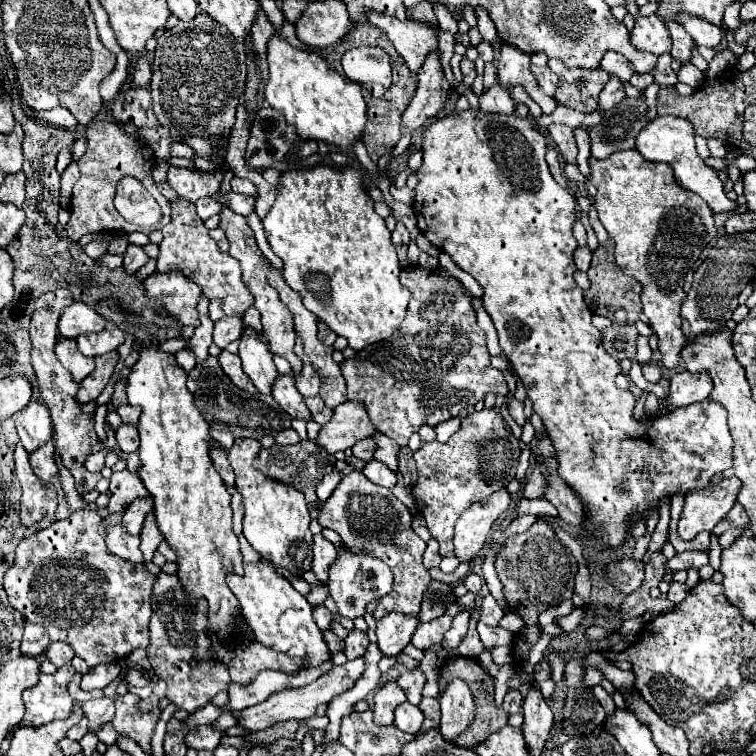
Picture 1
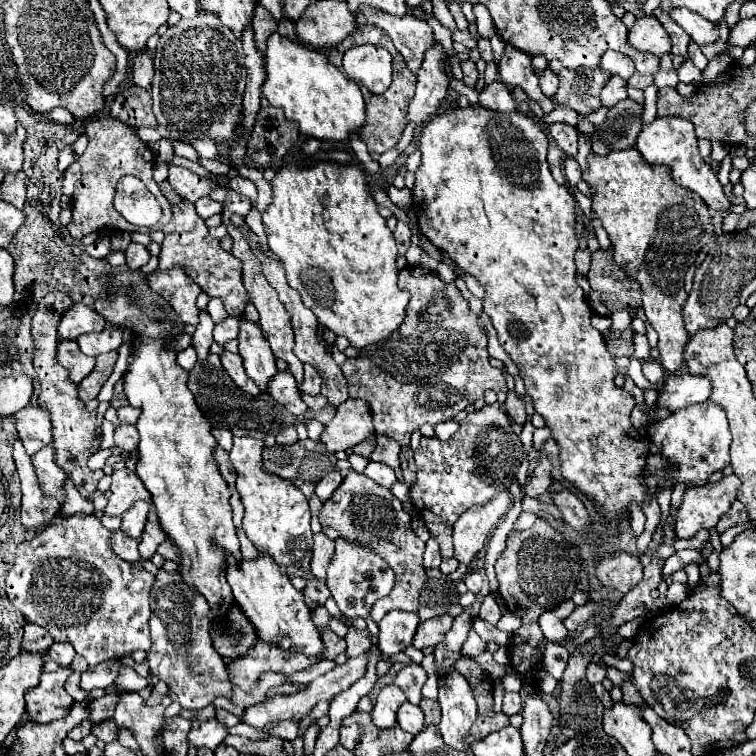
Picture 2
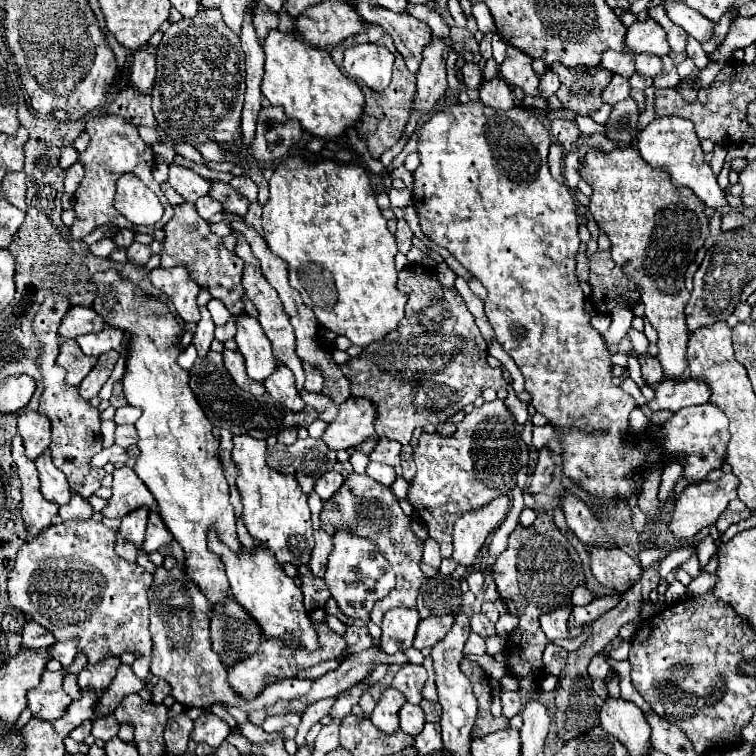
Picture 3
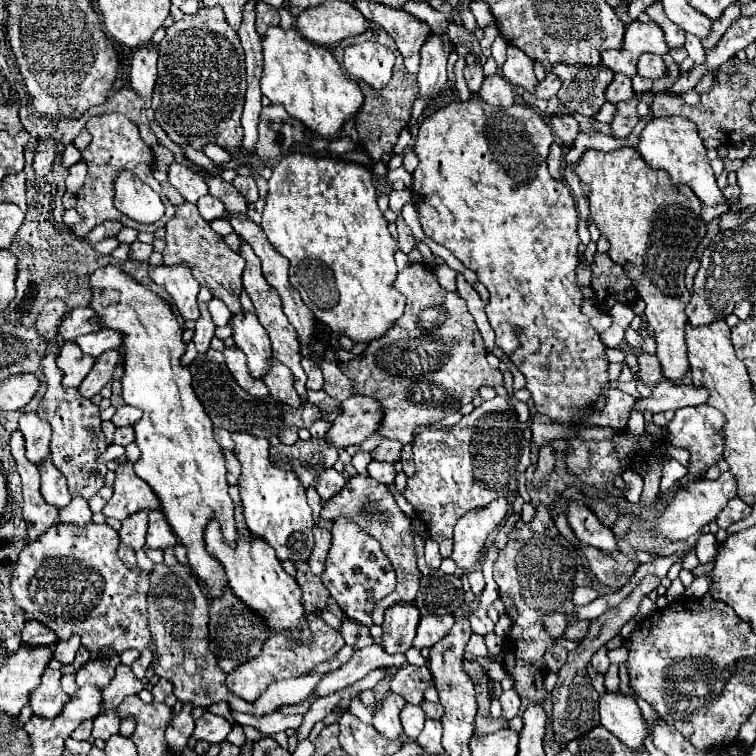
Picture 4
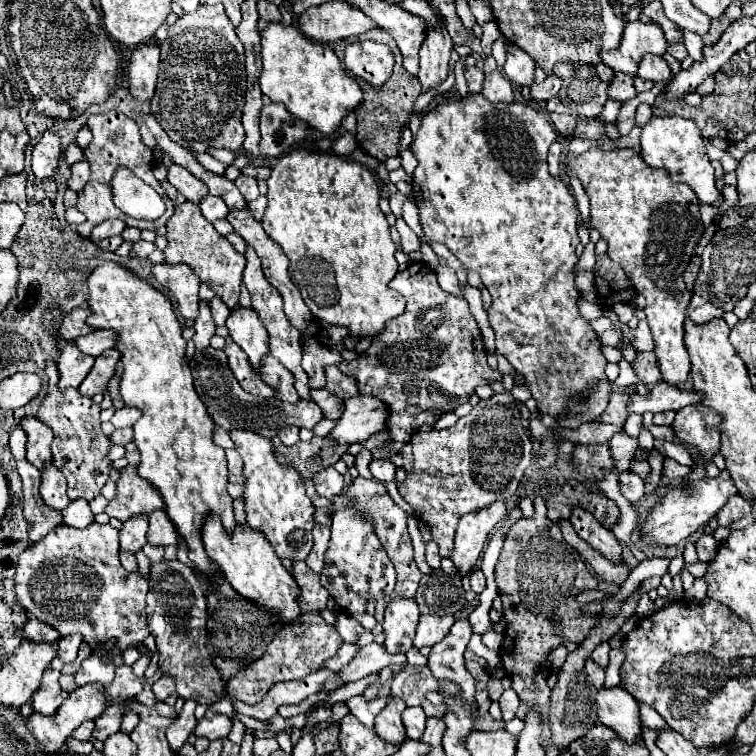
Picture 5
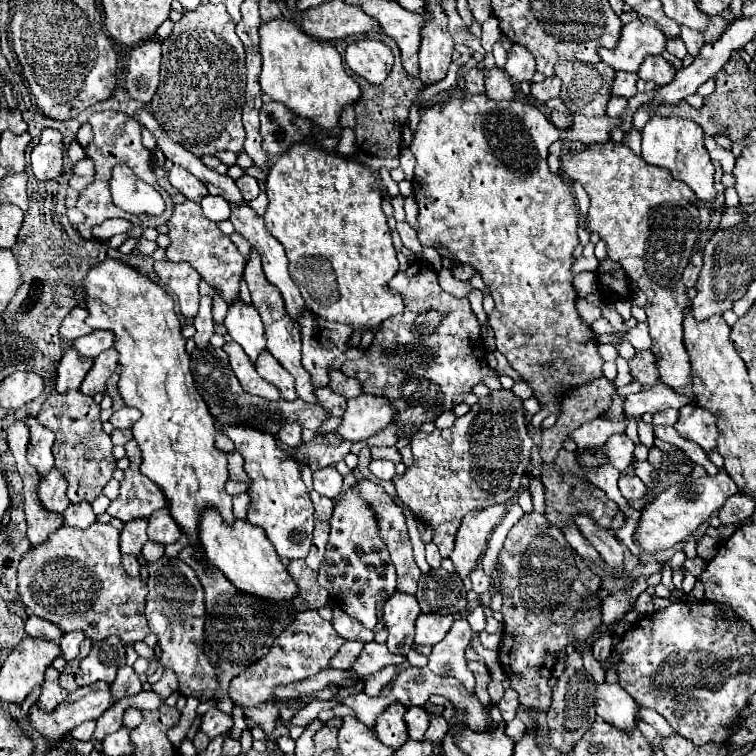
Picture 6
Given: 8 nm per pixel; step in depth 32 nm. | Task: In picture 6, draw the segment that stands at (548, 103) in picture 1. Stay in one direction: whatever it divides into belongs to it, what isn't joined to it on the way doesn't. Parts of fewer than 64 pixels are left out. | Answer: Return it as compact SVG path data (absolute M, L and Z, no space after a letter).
M514 44L508 56L508 62L504 66L504 72L518 82L522 80L530 82L536 72L536 58L532 58L532 52L522 48L522 44Z

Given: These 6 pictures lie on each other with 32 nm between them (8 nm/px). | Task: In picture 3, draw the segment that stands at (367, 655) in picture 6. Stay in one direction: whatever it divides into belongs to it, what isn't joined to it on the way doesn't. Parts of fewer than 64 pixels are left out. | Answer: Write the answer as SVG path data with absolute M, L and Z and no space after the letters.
M378 646L366 648L364 652L358 652L356 656L350 656L348 660L344 660L344 662L342 662L336 670L332 670L332 672L324 674L322 678L318 678L318 680L314 682L312 690L308 692L308 696L298 698L298 700L294 700L294 702L278 702L278 704L274 704L270 710L262 710L262 712L254 710L254 712L250 712L250 714L248 714L248 716L250 716L250 722L252 722L252 724L256 724L256 726L260 726L260 724L262 724L262 720L264 720L266 716L270 716L270 714L286 714L286 712L296 712L296 714L302 714L300 710L304 710L304 708L306 708L306 704L312 704L312 702L316 702L316 700L320 700L320 698L336 696L336 694L340 694L340 692L348 690L350 686L354 686L356 682L360 682L362 678L366 678L366 676L368 676L368 672L370 672L370 670L374 670L378 664L406 664L406 662L408 662L408 658L406 658L404 654L392 654L392 656L390 656L390 654L380 652L380 650L378 650Z

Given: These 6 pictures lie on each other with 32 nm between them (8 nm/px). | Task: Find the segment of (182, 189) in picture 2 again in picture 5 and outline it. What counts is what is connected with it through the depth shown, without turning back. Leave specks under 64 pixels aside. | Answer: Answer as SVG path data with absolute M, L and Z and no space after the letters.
M172 164L168 170L168 182L190 202L200 202L204 194L208 194L208 188L202 180L198 180L186 168L176 164Z

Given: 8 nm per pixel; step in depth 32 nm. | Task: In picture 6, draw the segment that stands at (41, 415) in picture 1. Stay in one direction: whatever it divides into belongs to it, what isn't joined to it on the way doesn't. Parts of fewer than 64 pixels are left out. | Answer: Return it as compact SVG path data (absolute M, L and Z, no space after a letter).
M26 418L30 426L30 444L28 444L28 462L38 470L38 476L46 476L54 468L52 444L54 436L48 428L40 426L36 418Z

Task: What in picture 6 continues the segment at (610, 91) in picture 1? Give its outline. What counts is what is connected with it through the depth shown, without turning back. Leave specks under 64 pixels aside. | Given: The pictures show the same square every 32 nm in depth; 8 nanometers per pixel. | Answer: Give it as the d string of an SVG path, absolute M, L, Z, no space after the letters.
M616 72L616 80L612 84L612 94L632 98L638 92L636 90L636 80L638 80L636 72Z

